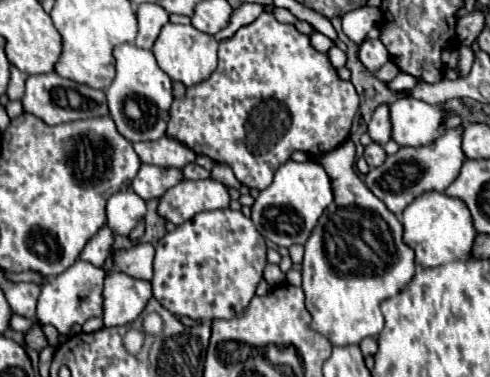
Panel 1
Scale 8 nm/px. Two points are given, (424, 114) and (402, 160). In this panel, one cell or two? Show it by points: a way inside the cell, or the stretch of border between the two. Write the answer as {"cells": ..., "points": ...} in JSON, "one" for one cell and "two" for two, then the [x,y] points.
{"cells":"two","points":[[401,147],[427,146],[430,145],[433,141],[436,141],[439,137],[442,137],[448,130],[463,127]]}

